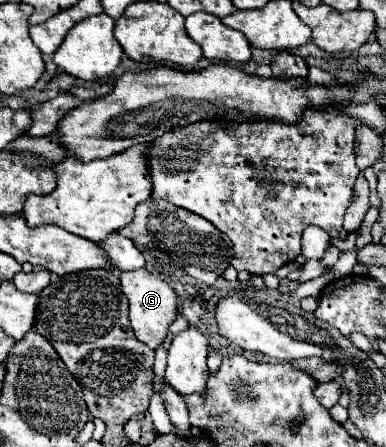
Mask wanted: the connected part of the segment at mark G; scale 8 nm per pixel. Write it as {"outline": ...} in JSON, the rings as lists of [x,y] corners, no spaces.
{"outline":[[[146,269],[120,273],[120,285],[130,303],[130,323],[136,339],[146,343],[150,349],[156,349],[166,339],[166,329],[176,317],[176,293],[168,287],[168,283],[154,277]]]}

